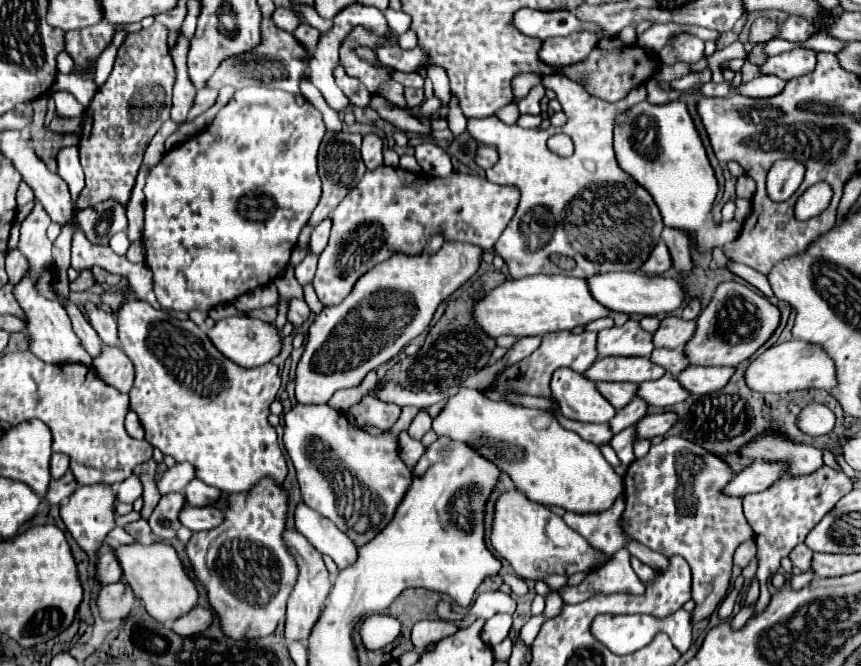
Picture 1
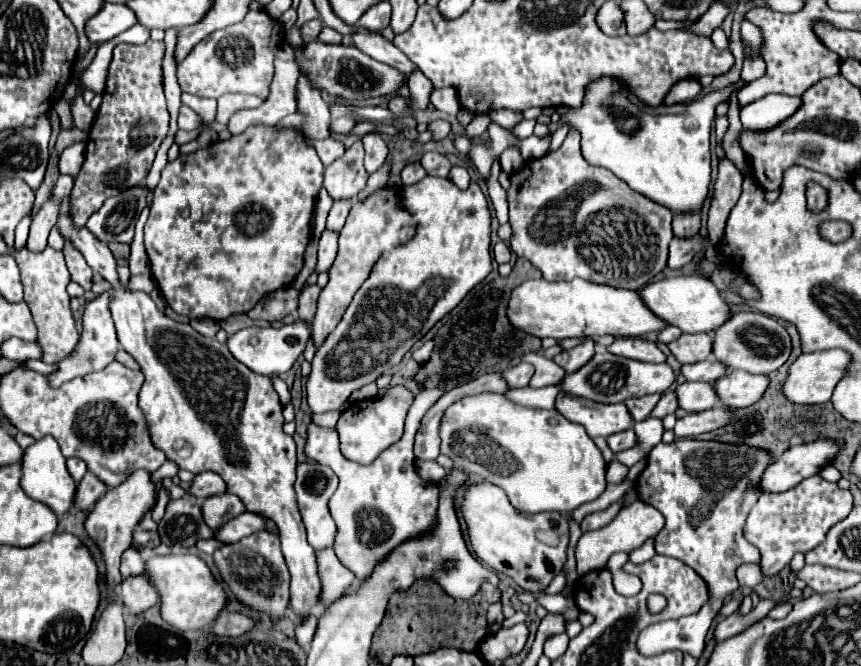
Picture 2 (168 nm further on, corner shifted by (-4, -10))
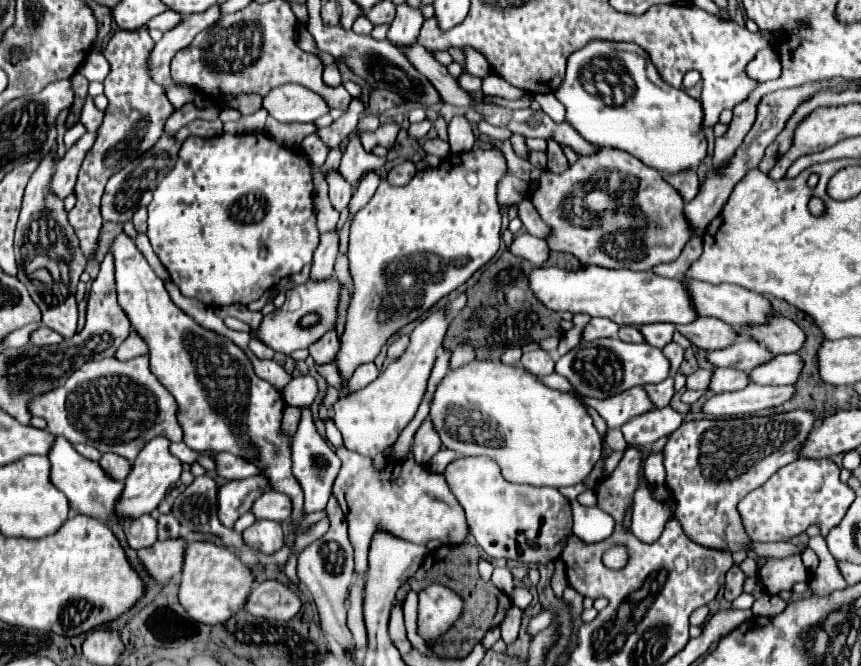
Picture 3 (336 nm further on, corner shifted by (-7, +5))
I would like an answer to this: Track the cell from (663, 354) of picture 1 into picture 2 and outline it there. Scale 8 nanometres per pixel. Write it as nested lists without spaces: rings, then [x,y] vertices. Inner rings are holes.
[[[703,360],[695,364],[683,364],[681,374],[685,380],[695,380],[695,382],[713,382],[725,374],[725,366],[717,360]]]

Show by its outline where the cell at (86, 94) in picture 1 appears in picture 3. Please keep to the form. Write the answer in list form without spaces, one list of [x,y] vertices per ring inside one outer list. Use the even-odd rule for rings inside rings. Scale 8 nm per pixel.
[[[90,53],[84,59],[84,65],[80,67],[80,73],[88,81],[104,81],[108,75],[108,61],[104,59],[102,53]]]

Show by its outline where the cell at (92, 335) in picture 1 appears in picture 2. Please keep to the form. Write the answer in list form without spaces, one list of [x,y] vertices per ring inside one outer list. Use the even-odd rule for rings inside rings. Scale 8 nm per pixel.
[[[49,246],[43,252],[29,252],[27,248],[23,248],[21,252],[15,252],[11,248],[9,252],[15,256],[17,266],[21,270],[25,302],[29,304],[33,322],[37,324],[35,344],[41,344],[41,360],[47,364],[53,364],[53,362],[63,360],[65,356],[71,356],[73,350],[77,348],[81,336],[75,328],[75,318],[73,318],[71,308],[69,308],[67,284],[71,282],[71,276],[69,276],[69,270],[65,266],[63,252],[53,250]]]

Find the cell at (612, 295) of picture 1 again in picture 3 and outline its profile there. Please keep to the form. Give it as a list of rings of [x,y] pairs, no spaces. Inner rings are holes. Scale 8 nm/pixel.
[[[688,281],[688,289],[692,293],[692,303],[694,303],[698,315],[722,319],[724,323],[728,323],[736,329],[740,329],[744,325],[748,325],[748,327],[766,325],[776,315],[772,303],[766,297],[762,297],[760,293],[752,293],[744,287],[738,287],[738,285],[710,285],[710,283],[702,283],[702,281]]]

